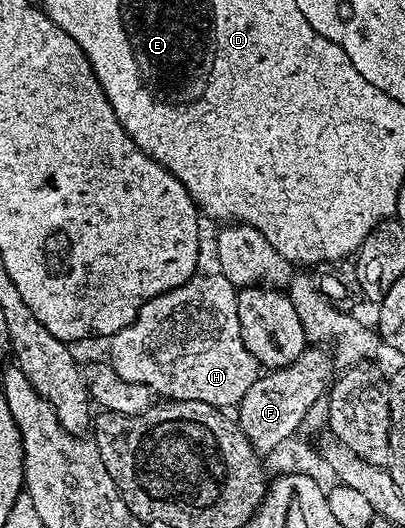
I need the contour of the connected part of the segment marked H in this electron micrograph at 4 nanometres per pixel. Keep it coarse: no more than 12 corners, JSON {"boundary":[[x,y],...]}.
{"boundary":[[217,271],[109,338],[120,379],[226,411],[260,376]]}

